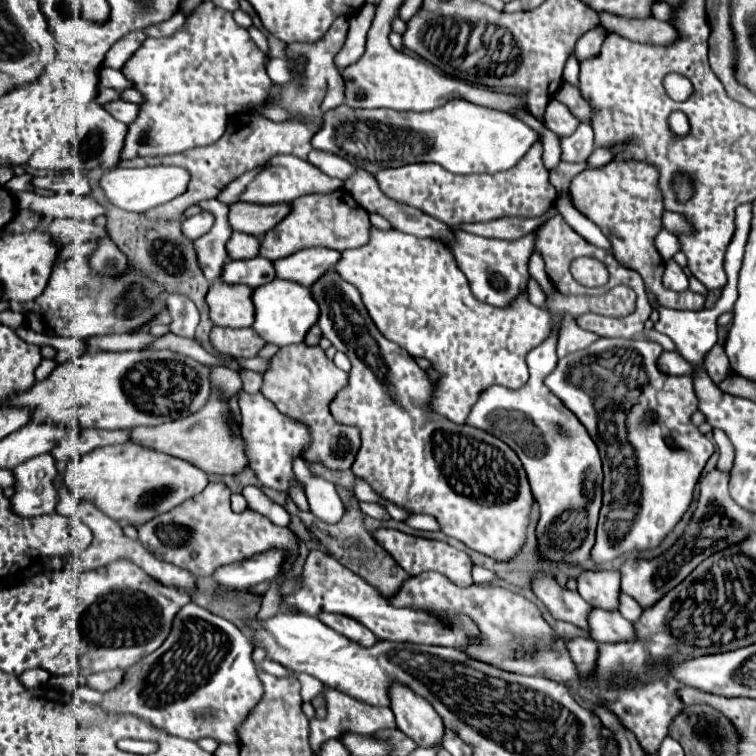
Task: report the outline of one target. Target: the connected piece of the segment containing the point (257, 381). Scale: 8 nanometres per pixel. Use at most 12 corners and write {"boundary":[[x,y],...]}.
{"boundary":[[242,369],[242,389],[258,393],[262,387],[262,373]]}

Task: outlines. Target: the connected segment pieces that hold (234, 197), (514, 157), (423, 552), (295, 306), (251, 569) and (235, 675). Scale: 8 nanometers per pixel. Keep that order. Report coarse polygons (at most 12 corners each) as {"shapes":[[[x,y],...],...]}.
{"shapes":[[[278,155],[246,171],[218,199],[226,205],[294,203],[342,189],[312,163]],[[454,99],[324,115],[312,147],[378,173],[510,169],[540,139]],[[380,527],[374,539],[408,573],[470,587],[472,559],[446,541]],[[274,279],[252,293],[266,343],[304,341],[318,319],[308,287]],[[266,551],[218,567],[212,577],[232,589],[272,579],[284,555]],[[188,603],[106,711],[236,743],[260,699],[250,639]]]}

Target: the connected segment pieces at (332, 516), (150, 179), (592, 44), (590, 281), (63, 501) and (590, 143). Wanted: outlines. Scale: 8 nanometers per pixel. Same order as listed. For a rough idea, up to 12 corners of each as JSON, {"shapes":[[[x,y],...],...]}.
{"shapes":[[[306,461],[296,477],[306,485],[310,511],[324,523],[338,523],[346,507],[334,483],[310,477]],[[182,167],[110,169],[108,201],[142,213],[182,195]],[[590,29],[576,45],[576,59],[596,57],[606,31]],[[576,259],[574,279],[586,287],[600,287],[608,271],[596,259]],[[60,483],[60,501],[56,511],[74,515],[74,495]],[[590,123],[562,137],[562,161],[584,163],[594,151]]]}

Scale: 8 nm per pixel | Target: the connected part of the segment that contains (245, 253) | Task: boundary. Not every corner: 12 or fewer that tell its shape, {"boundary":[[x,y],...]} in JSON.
{"boundary":[[234,231],[226,243],[230,259],[258,255],[256,237]]}

